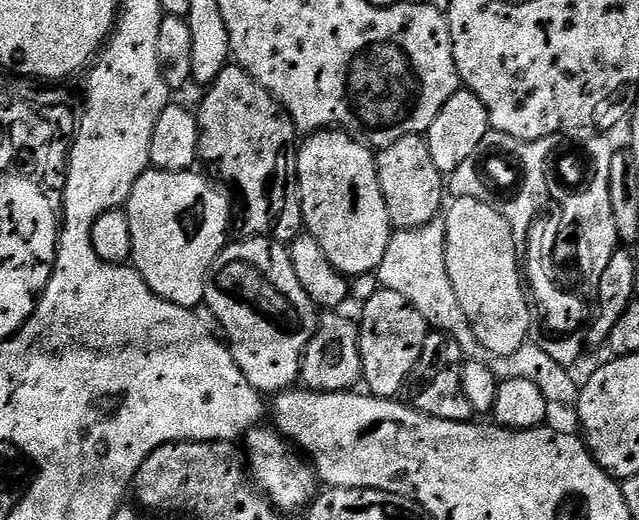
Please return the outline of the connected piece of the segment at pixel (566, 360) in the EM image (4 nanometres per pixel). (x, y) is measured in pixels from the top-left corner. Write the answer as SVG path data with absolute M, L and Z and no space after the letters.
M435 220L411 230L394 230L390 235L388 252L384 252L384 260L378 265L376 275L381 289L400 292L400 296L404 296L404 300L408 300L416 312L424 316L427 327L452 335L467 359L489 362L492 372L496 372L500 380L532 380L532 384L544 392L547 402L555 407L566 406L569 402L571 405L577 399L579 383L574 383L573 376L562 366L574 366L581 360L584 343L580 340L551 342L546 347L527 344L512 356L499 358L495 358L492 352L488 352L488 348L478 343L460 308L460 300L456 300L456 288L452 288L452 280L448 276L445 221Z

